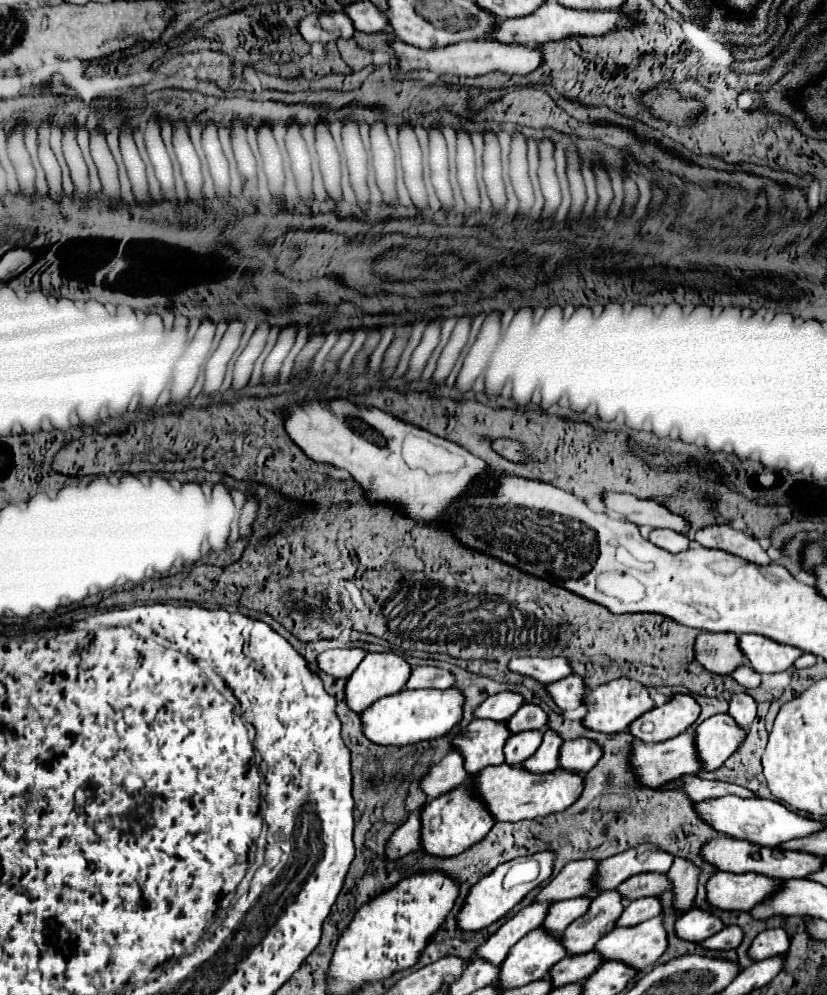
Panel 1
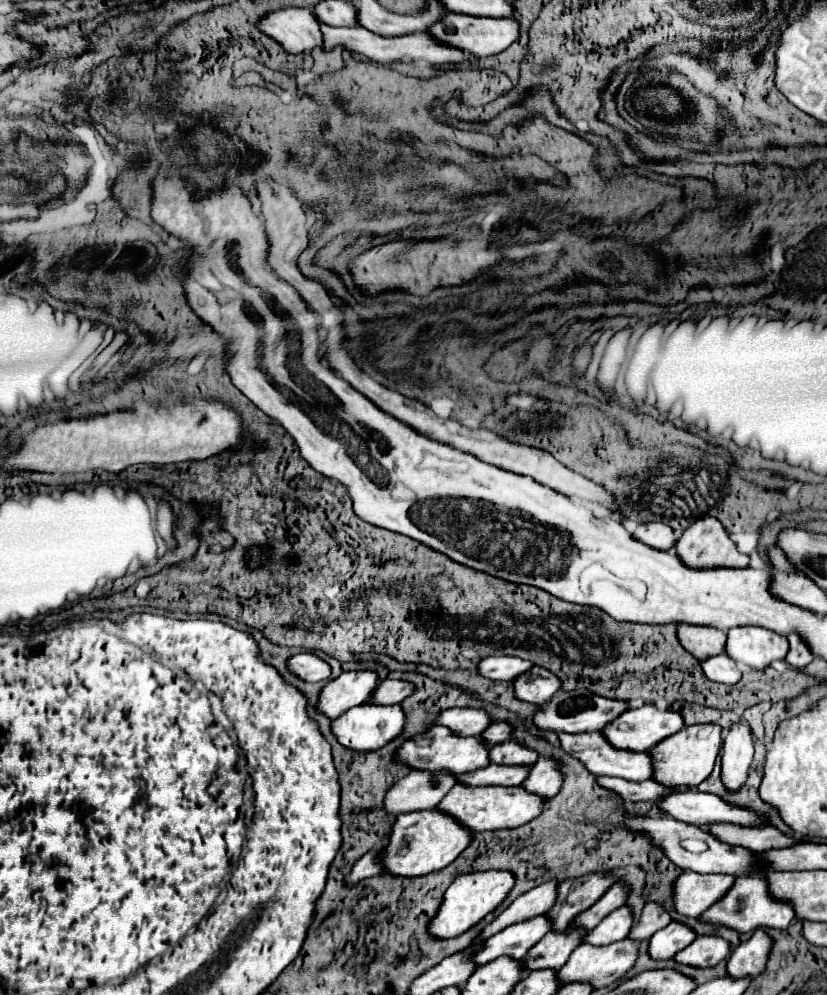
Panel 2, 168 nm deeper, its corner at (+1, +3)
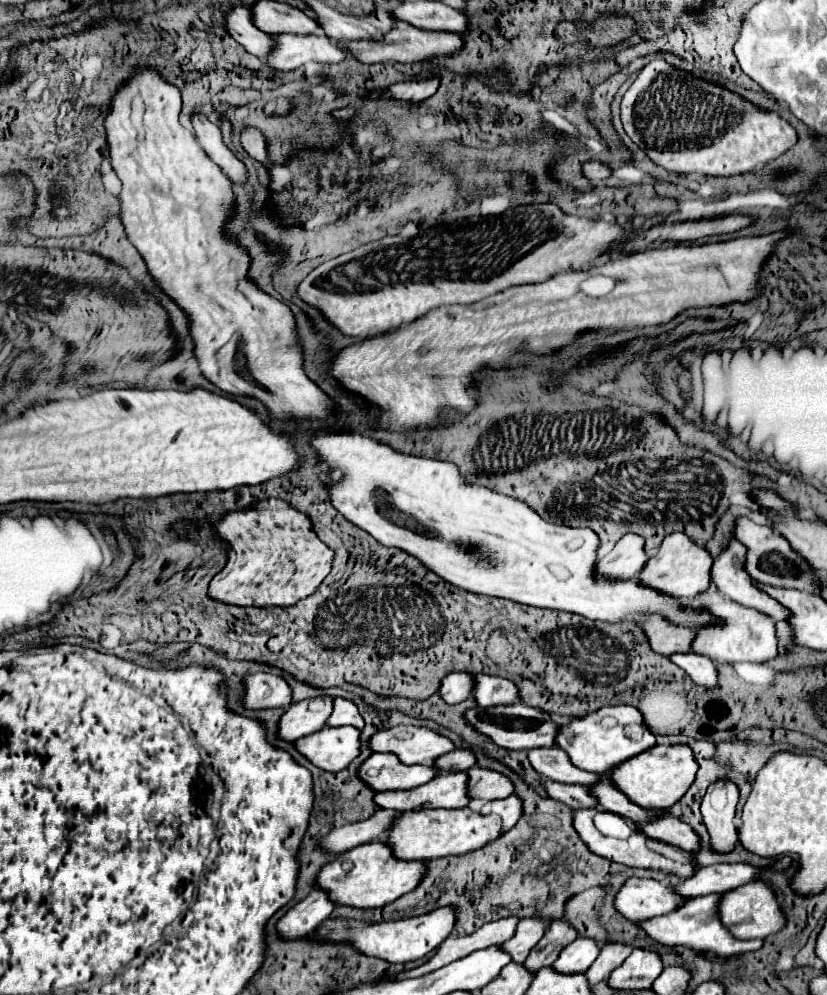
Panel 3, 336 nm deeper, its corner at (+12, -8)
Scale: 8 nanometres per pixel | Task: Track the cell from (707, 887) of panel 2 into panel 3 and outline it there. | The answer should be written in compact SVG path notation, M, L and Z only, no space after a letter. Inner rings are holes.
M631 878L625 882L621 892L615 898L615 908L633 922L651 920L655 916L665 916L681 908L689 898L675 892L673 886L667 886L657 880Z

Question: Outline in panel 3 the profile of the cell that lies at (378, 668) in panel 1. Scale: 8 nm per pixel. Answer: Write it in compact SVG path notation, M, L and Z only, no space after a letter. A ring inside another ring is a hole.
M333 696L309 698L303 702L295 702L281 716L279 736L283 740L299 740L327 726L327 720L333 712Z

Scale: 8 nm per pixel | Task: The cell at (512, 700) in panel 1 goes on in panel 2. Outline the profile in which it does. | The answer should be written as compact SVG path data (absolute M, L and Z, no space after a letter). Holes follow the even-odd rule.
M446 709L438 713L434 725L444 725L456 735L480 735L490 719L484 709Z

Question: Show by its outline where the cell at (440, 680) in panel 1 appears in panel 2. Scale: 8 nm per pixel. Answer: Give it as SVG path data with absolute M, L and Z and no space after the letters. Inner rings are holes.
M386 679L386 681L380 683L380 687L376 685L376 693L366 703L374 703L374 705L398 705L410 693L412 693L412 685L410 683Z

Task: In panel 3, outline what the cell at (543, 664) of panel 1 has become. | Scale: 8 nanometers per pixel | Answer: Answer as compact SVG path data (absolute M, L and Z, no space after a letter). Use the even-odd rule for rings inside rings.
M451 672L441 682L439 694L447 704L457 704L457 702L463 702L469 696L473 696L473 690L475 690L475 674L471 674L471 672Z

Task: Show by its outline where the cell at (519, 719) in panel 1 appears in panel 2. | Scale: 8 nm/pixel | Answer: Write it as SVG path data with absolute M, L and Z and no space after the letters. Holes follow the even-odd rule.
M492 723L480 737L484 737L486 745L498 745L510 739L512 727L508 723Z

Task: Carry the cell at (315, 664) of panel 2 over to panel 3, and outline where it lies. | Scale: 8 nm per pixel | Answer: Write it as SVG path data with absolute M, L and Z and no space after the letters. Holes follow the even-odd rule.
M251 674L245 678L245 686L245 708L289 708L293 704L293 690L279 674Z

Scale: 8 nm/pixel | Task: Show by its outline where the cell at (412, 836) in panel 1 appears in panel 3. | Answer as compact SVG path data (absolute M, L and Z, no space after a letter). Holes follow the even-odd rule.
M313 888L311 894L293 906L277 924L277 930L287 940L297 940L297 936L305 936L313 932L321 920L329 918L335 910L335 902L321 888Z

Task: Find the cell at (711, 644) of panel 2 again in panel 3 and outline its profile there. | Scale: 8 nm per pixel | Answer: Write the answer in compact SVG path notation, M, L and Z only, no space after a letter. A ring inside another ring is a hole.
M643 616L639 622L645 622L643 630L655 652L659 652L663 656L691 652L691 644L695 640L693 628L673 626L661 616Z

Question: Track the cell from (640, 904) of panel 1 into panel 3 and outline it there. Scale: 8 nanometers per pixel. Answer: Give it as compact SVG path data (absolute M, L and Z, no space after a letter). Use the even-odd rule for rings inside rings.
M579 936L575 942L567 944L561 950L553 968L557 968L557 972L587 972L599 952L601 950L593 938Z

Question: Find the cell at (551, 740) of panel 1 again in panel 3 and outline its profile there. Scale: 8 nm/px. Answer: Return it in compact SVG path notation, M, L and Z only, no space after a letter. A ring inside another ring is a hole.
M441 772L431 782L395 792L377 792L377 806L393 808L397 812L421 808L463 808L471 802L467 772Z

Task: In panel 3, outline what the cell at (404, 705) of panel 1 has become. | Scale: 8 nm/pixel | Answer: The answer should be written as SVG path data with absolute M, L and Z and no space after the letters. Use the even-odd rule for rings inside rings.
M325 726L295 742L297 750L317 768L327 772L345 770L361 754L361 730L351 726Z

